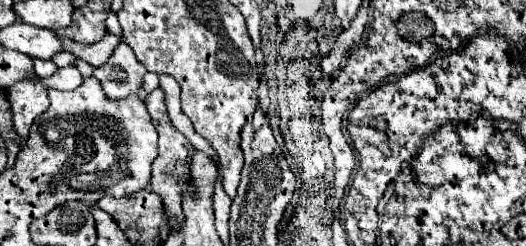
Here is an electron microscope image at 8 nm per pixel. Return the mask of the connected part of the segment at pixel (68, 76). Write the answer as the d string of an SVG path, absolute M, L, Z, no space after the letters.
M66 66L66 68L58 68L56 70L56 80L54 78L50 80L50 88L74 90L74 88L80 86L80 82L82 82L80 72L74 66Z

